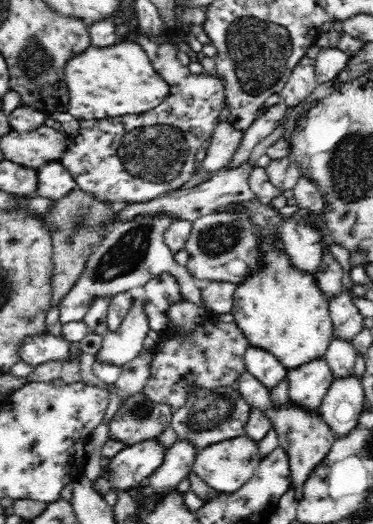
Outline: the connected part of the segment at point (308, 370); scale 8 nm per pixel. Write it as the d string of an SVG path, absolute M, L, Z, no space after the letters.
M315 360L299 369L288 370L289 403L310 412L319 414L325 394L333 384L333 374L324 360Z

